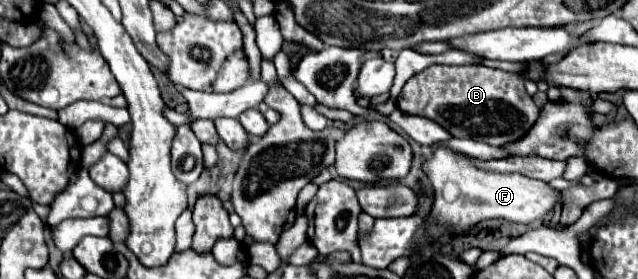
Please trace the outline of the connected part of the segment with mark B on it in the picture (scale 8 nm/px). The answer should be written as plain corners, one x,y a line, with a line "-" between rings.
433,64
409,78
395,102
401,112
429,118
455,138
473,138
489,146
515,142
515,138
521,138
539,116
539,108
527,94
519,74
483,64

